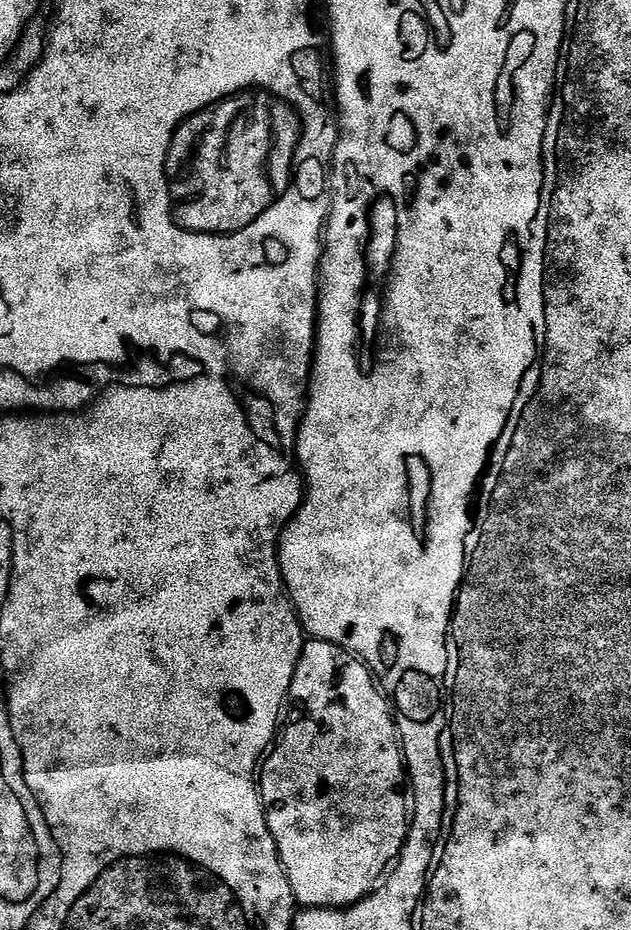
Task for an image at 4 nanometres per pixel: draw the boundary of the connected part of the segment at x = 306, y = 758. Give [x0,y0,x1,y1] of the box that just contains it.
[258,639,410,908]

